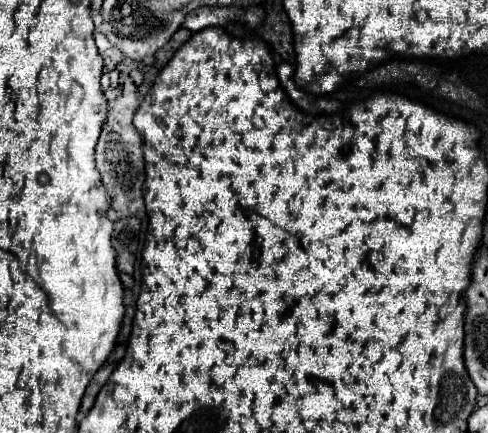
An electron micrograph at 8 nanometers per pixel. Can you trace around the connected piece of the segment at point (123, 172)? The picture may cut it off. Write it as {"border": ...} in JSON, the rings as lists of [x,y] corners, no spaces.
{"border":[[[120,74],[118,86],[104,90],[102,94],[108,100],[108,118],[102,126],[102,134],[96,144],[96,168],[110,196],[110,210],[106,216],[108,220],[120,220],[126,216],[146,216],[144,196],[142,196],[142,188],[144,188],[142,138],[132,124],[132,118],[140,108],[144,96],[138,92],[138,86],[132,82],[128,74]]]}

